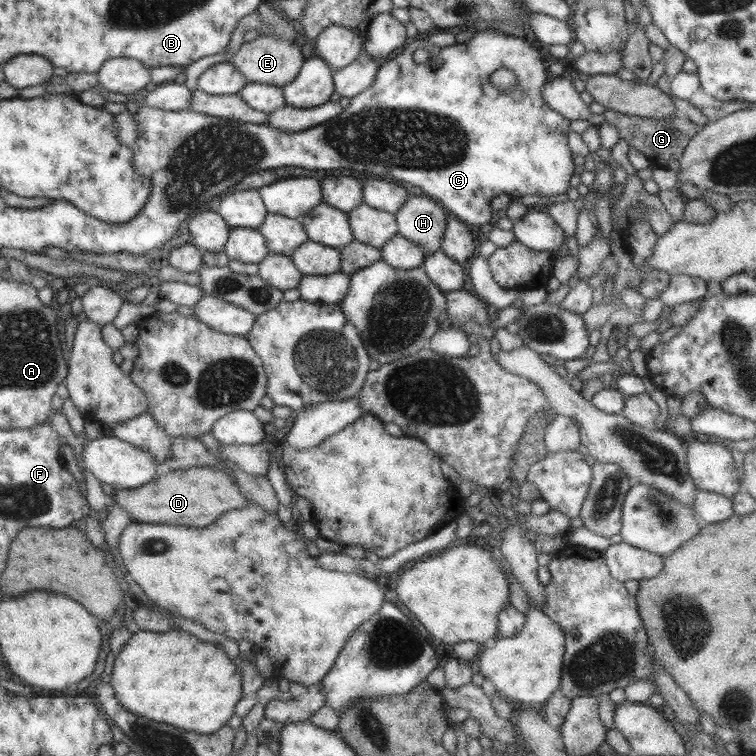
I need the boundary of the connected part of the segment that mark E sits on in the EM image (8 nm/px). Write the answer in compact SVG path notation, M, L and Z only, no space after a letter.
M261 35L251 42L243 42L242 46L231 58L231 65L243 75L247 83L256 83L283 87L293 81L304 60L308 57L306 49L296 43L289 43L275 37Z

